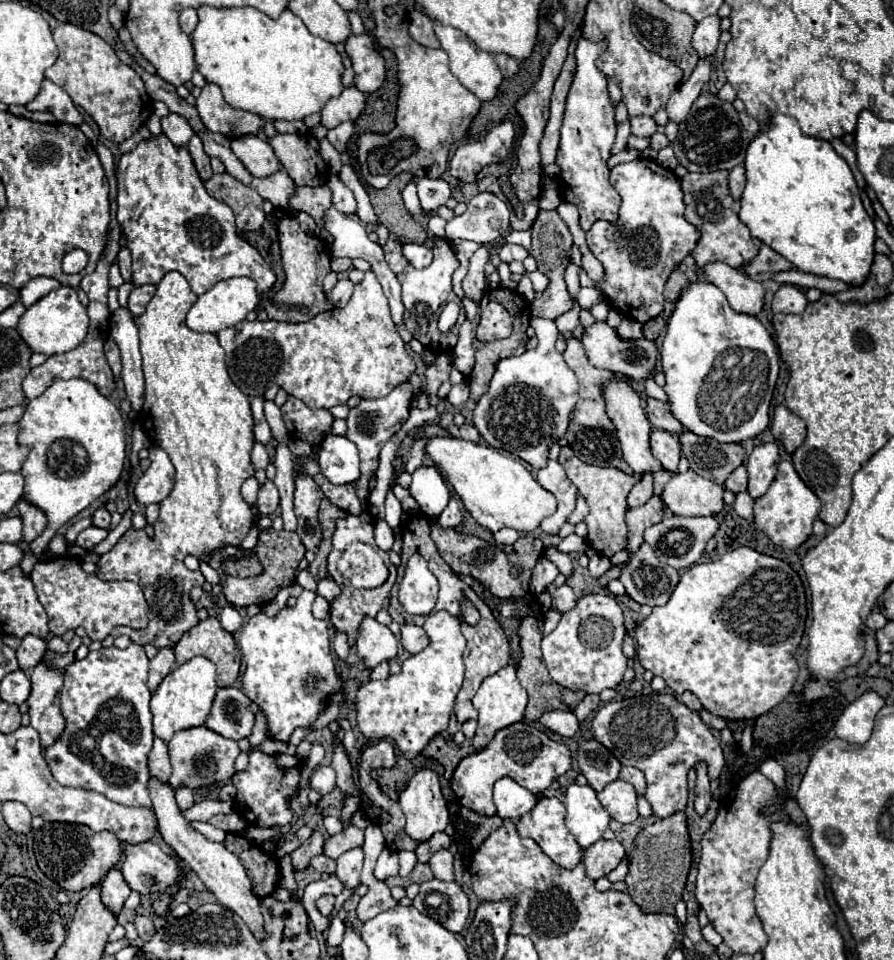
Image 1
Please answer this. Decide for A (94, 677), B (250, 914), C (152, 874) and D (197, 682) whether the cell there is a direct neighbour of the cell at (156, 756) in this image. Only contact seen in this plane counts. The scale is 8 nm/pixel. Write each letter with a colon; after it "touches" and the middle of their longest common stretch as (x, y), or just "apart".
A: touches (148, 755)
B: touches (159, 780)
C: apart
D: touches (161, 739)

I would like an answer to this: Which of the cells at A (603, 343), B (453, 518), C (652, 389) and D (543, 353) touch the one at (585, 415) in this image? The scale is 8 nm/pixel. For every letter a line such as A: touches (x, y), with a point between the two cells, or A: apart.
A: touches (592, 364)
B: apart
C: apart
D: touches (577, 386)

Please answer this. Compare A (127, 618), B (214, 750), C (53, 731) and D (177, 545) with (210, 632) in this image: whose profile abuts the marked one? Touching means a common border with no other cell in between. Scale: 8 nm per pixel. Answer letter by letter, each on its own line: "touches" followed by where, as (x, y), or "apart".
A: apart
B: apart
C: apart
D: touches (185, 632)

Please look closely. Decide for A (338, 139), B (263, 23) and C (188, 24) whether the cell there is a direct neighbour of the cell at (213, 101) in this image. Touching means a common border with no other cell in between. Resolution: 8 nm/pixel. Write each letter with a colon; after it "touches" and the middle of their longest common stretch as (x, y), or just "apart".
A: apart
B: touches (234, 106)
C: apart

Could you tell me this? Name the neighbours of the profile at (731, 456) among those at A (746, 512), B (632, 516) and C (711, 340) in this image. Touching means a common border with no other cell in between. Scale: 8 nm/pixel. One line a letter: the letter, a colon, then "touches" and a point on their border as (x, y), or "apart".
A: apart
B: apart
C: touches (711, 436)

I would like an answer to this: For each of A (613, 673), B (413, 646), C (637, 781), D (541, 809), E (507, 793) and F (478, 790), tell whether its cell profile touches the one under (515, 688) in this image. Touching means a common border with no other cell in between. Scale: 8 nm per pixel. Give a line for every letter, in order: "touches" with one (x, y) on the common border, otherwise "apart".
A: apart
B: apart
C: apart
D: apart
E: apart
F: touches (496, 732)

